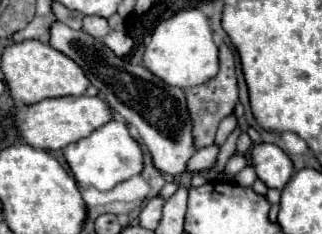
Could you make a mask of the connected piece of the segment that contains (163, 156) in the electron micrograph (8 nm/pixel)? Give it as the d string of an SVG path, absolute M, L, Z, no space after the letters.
M53 22L49 26L49 46L69 56L77 62L89 82L103 94L107 104L119 112L127 124L137 128L147 150L151 152L153 164L161 174L183 174L187 160L195 152L191 120L187 118L185 92L167 86L163 80L155 78L145 66L133 66L125 58L115 56L103 42L89 36L83 30L73 30L63 22Z

